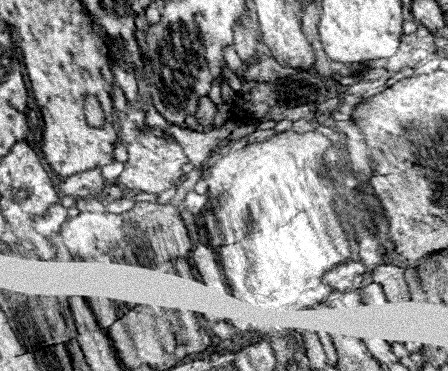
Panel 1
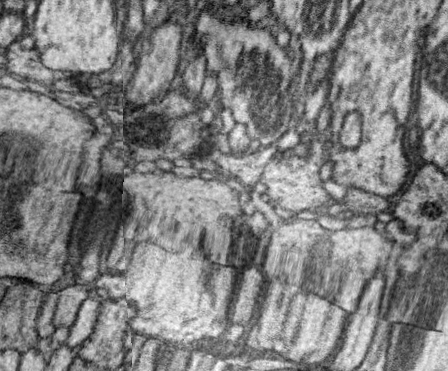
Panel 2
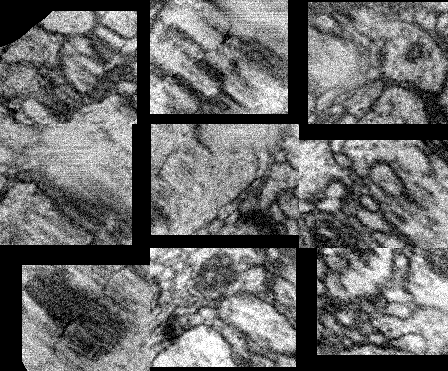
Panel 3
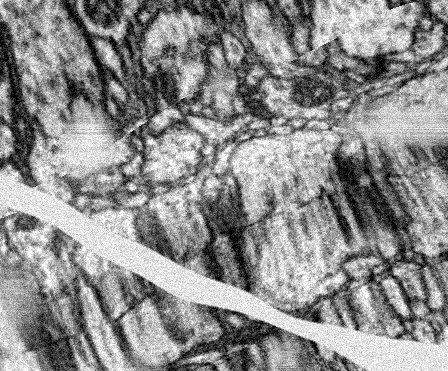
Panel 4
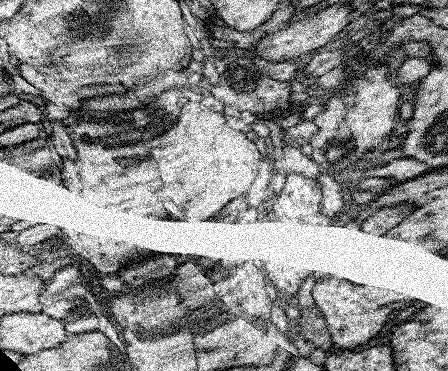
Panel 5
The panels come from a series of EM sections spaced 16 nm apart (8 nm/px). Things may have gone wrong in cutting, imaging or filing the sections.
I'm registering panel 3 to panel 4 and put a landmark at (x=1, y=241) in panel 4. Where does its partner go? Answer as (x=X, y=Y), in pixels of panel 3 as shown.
(x=426, y=22)

